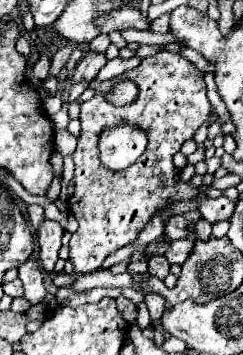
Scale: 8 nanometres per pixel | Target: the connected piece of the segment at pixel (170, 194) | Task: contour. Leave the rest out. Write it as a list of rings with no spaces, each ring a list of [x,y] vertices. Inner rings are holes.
[[[159,51],[151,57],[145,57],[141,61],[141,65],[133,69],[133,73],[127,73],[127,75],[121,77],[121,81],[125,81],[125,79],[133,81],[139,89],[139,95],[133,103],[127,103],[127,105],[119,107],[119,105],[113,105],[113,103],[107,101],[107,93],[116,83],[119,83],[119,79],[113,79],[103,81],[102,89],[99,81],[91,83],[91,87],[97,93],[95,93],[93,99],[89,99],[81,105],[81,115],[79,115],[81,135],[79,135],[77,149],[73,153],[75,191],[69,197],[69,209],[79,221],[79,229],[77,229],[77,233],[71,235],[71,241],[69,241],[69,249],[71,249],[69,261],[75,265],[75,273],[79,273],[79,275],[97,271],[109,253],[113,253],[113,251],[125,247],[127,243],[131,243],[137,237],[137,233],[143,229],[143,225],[149,221],[151,215],[155,215],[157,211],[169,207],[171,203],[175,203],[179,199],[193,199],[197,195],[197,187],[193,187],[191,183],[181,183],[179,181],[179,177],[177,177],[179,173],[173,165],[173,155],[181,149],[181,145],[185,141],[193,139],[195,131],[211,117],[211,103],[209,103],[207,93],[205,93],[203,73],[191,61],[187,61],[181,55],[171,53],[171,51]],[[123,120],[145,129],[149,133],[149,145],[147,145],[145,153],[131,167],[115,173],[115,171],[105,169],[97,159],[97,133],[101,133],[103,129],[114,127]]]

